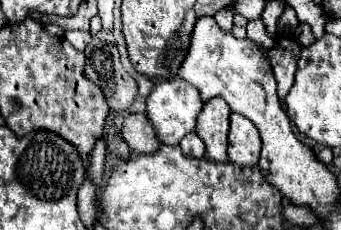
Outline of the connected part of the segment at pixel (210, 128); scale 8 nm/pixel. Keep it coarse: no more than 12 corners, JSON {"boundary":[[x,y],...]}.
{"boundary":[[206,101],[196,117],[196,135],[210,161],[228,163],[230,107]]}

